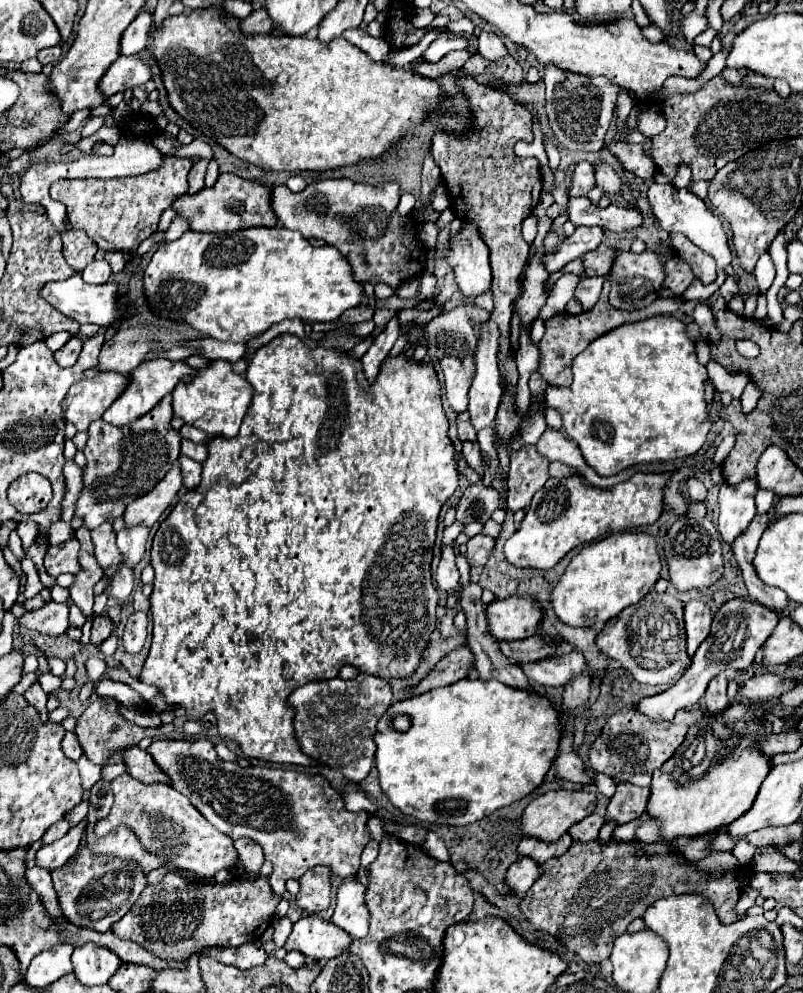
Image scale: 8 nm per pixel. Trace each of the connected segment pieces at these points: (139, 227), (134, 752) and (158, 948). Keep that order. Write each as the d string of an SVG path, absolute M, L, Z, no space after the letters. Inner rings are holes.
M165 157L163 167L137 175L137 177L123 177L123 179L61 179L51 185L51 197L55 201L61 201L67 207L71 225L77 229L87 231L87 235L97 243L103 251L123 251L123 253L135 253L139 243L147 239L151 233L157 231L157 223L161 213L181 195L187 193L187 173L191 169L191 159L179 159L179 157Z
M131 747L123 751L123 761L127 763L127 769L131 777L143 781L145 785L153 783L169 783L169 777L155 765L153 757L147 751L141 751L139 747Z
M237 839L234 847L243 863L245 871L255 875L255 879L249 877L235 877L229 883L215 883L215 881L197 881L197 877L181 875L177 871L169 871L163 881L149 883L141 897L135 901L133 909L129 909L127 915L123 915L117 923L113 923L113 933L121 939L135 941L155 953L161 959L173 959L173 961L187 961L195 951L203 947L239 947L249 941L259 941L269 923L273 921L275 907L281 901L271 889L267 877L259 877L259 869L263 865L263 849L251 841L251 839Z

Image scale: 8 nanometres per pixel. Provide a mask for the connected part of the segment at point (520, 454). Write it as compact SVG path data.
M525 445L519 451L511 453L509 469L509 497L507 507L511 511L527 509L533 495L549 479L549 461L539 455L535 445Z

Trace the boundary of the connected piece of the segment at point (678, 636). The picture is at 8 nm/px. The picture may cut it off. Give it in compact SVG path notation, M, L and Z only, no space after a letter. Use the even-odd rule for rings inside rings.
M647 593L639 603L625 607L617 617L607 621L605 629L597 635L597 647L607 657L619 661L639 683L669 683L691 663L685 649L683 603L671 593Z

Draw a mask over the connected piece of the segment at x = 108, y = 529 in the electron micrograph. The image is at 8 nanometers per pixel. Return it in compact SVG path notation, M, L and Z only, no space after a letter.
M113 521L101 523L97 529L91 531L91 539L95 545L95 557L103 569L121 563L121 551L115 543L117 533L113 531Z

